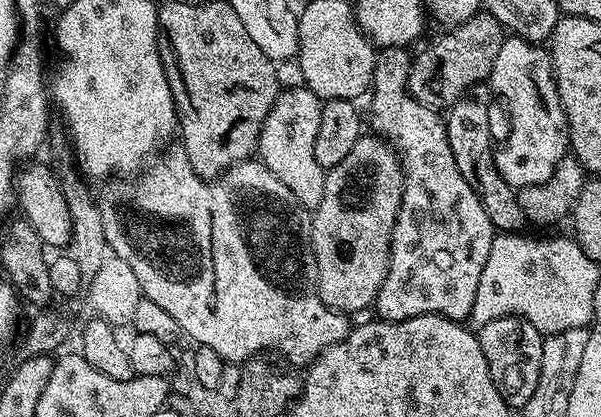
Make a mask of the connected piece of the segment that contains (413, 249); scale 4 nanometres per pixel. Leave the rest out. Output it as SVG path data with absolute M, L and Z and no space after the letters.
M405 48L378 53L369 114L367 110L368 125L369 122L373 125L372 133L393 147L405 174L401 208L391 238L389 271L377 293L375 314L383 322L411 320L424 314L441 314L444 318L461 322L468 319L473 310L475 296L479 292L479 278L483 276L483 264L487 264L487 256L491 256L491 248L495 245L495 228L475 188L471 188L463 172L459 172L444 117L434 107L424 106L415 100L409 90L409 73L413 68L413 58L409 53Z

